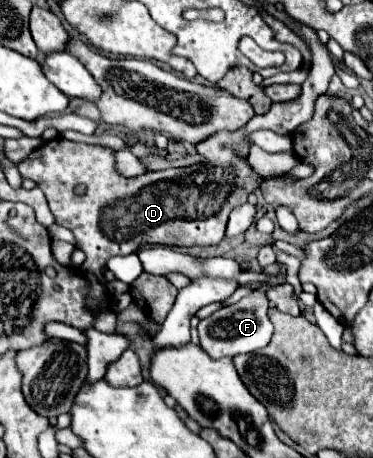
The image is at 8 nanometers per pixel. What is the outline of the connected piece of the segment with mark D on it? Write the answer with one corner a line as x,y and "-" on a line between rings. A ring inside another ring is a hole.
296,24
296,28
312,54
312,66
308,78
302,82
300,96
290,102
272,104
268,114
254,116
242,130
218,132
198,142
202,162
196,166
146,172
138,178
122,178
114,168
112,148
78,144
66,138
44,142
18,164
24,178
36,180
36,186
46,194
56,222
76,236
80,250
86,254
82,270
90,282
90,302
102,302
102,298
108,294
104,266
110,256
138,252
140,244
210,246
224,238
230,212
246,202
254,186
262,182
262,178
250,168
248,160
236,154
234,144
248,140
248,134
254,130
292,134
302,120
306,122
308,116
314,114
316,98
328,90
328,82
334,76
332,58
318,34
304,24
-
76,184
88,186
84,196
74,194

